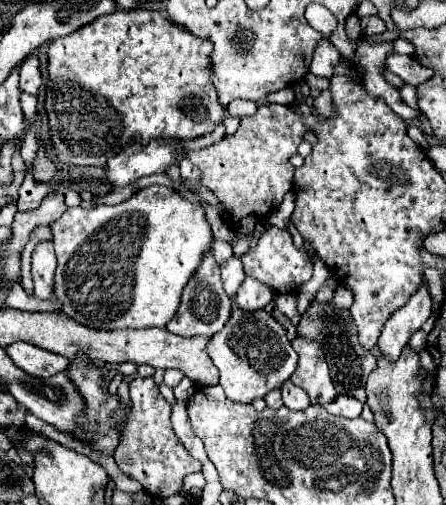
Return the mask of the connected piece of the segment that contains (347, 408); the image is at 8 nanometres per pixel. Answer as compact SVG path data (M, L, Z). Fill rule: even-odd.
M339 395L335 401L325 405L325 409L331 415L341 415L341 417L359 417L361 415L361 407L363 407L363 403L355 401L349 395Z

